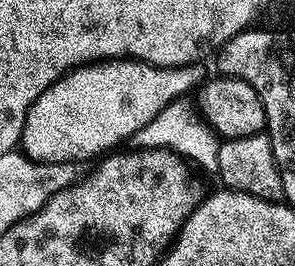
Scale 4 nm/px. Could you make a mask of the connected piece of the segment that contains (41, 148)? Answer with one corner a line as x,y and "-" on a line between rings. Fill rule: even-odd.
112,59
109,61
100,61
90,65
82,65
79,69
73,69
71,72
64,75
64,77
57,83
53,83
53,87
49,87
42,95
38,97
33,103
33,107
29,107
29,111
25,115
25,127
23,128
23,136
21,138
22,152
26,153
33,161
43,161
46,165
53,165
56,167
63,167
66,161
87,161
90,157
94,159
102,158
104,155
110,154
115,148
114,145
130,142
131,137
137,131
141,131
141,127
145,127
145,123
149,123
153,119
157,119
157,115
161,111
165,111
165,107
169,107
169,103
186,98
186,93
191,88
202,86
205,81
203,77
202,64
198,65
184,65
181,69
160,69
157,65
150,65
144,61
133,61
130,59

